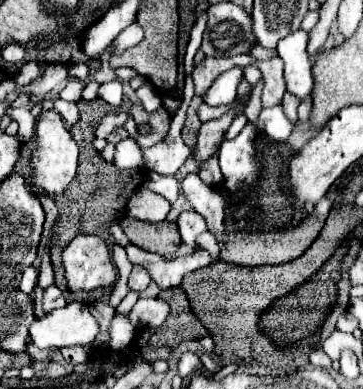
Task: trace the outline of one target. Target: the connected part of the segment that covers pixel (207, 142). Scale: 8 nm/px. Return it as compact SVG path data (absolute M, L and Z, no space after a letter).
M239 109L239 111L229 111L229 113L225 113L223 117L213 119L213 121L207 121L207 123L201 125L199 143L197 143L197 153L193 155L195 161L197 161L197 165L201 165L201 161L205 161L205 159L213 153L213 149L221 143L223 133L229 129L233 117L239 115L241 111L243 111L243 109Z

